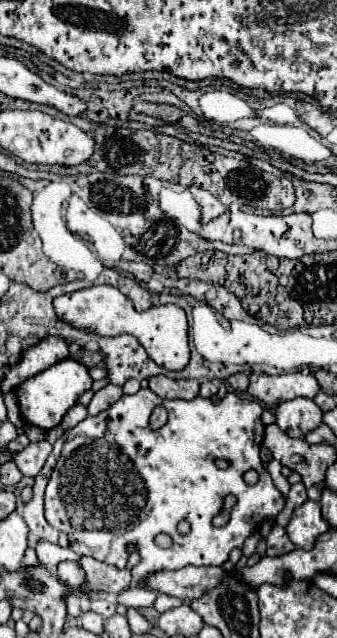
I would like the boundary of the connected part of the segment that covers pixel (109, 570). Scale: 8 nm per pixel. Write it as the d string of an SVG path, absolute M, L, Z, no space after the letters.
M82 558L82 568L86 570L86 584L80 588L82 592L92 592L92 590L102 590L102 592L122 592L128 588L132 576L130 570L124 568L114 568L110 564L98 562L94 558Z

